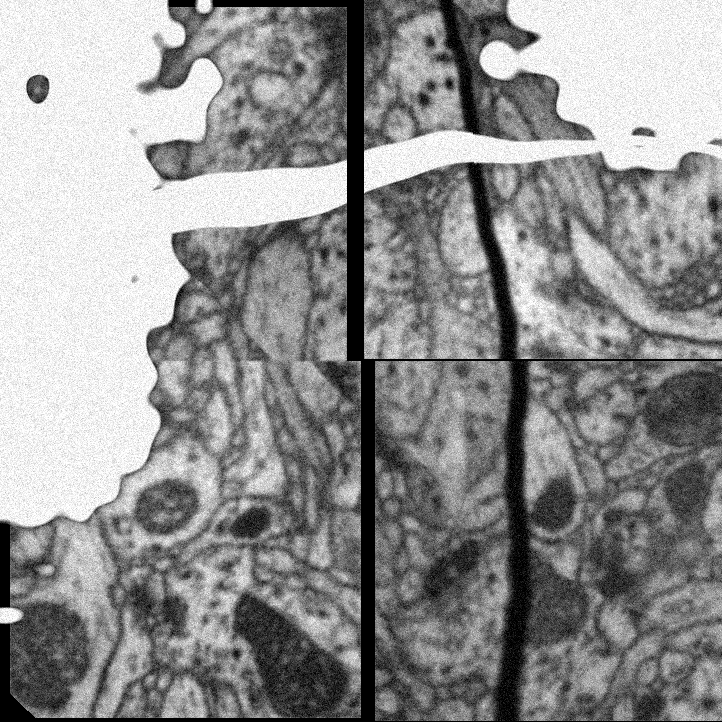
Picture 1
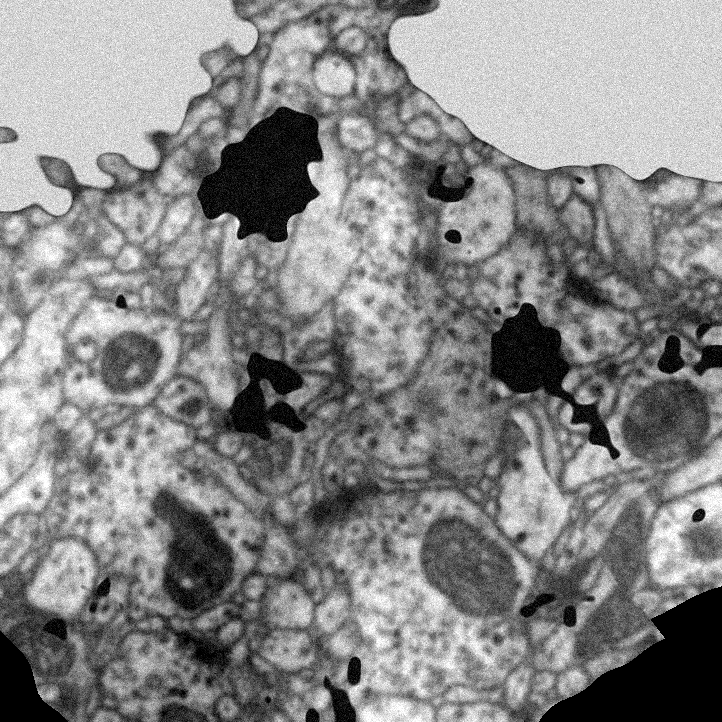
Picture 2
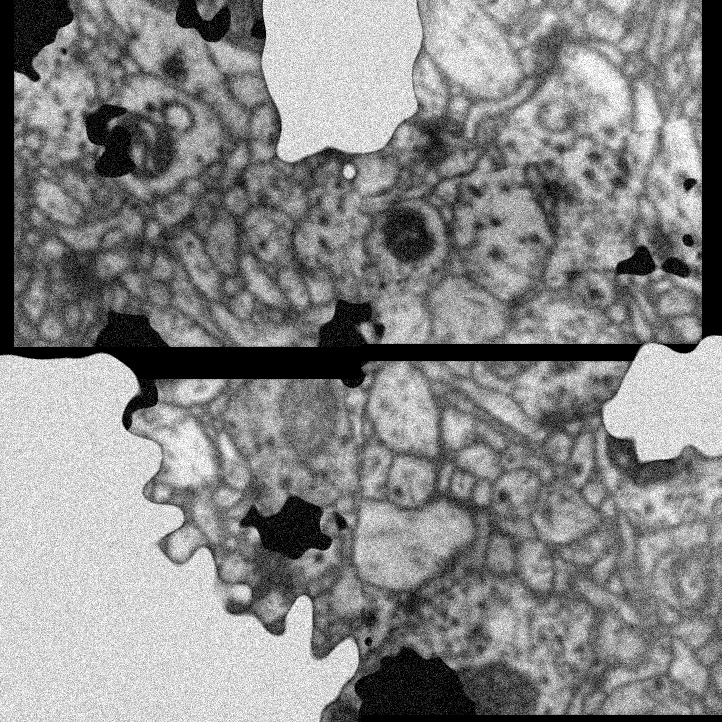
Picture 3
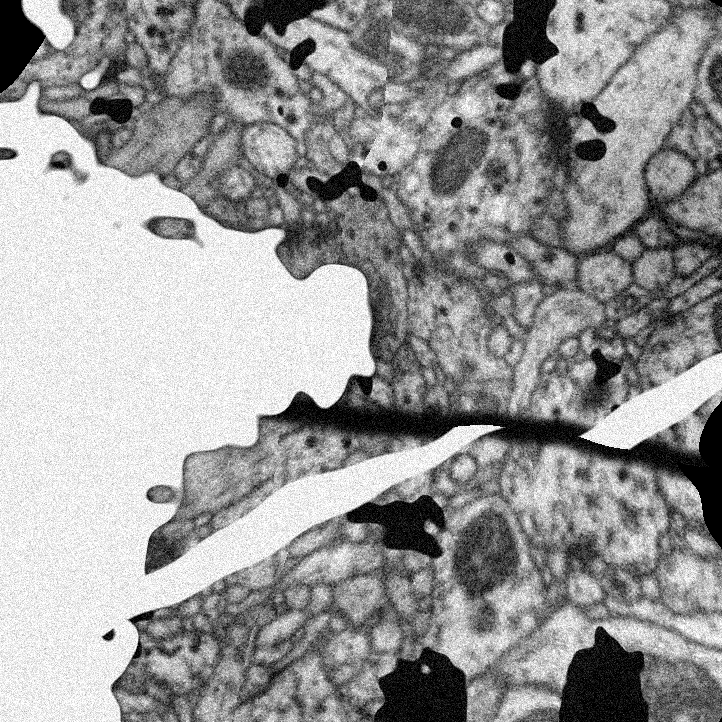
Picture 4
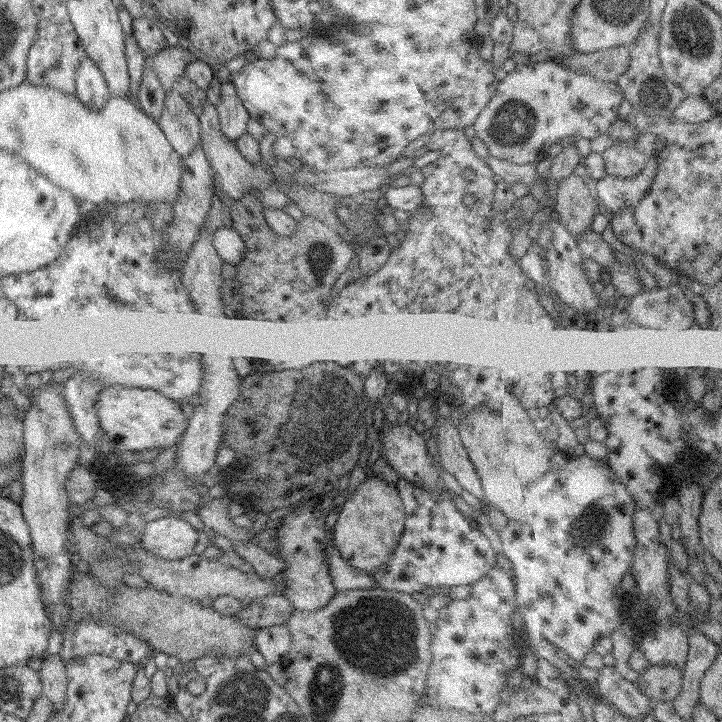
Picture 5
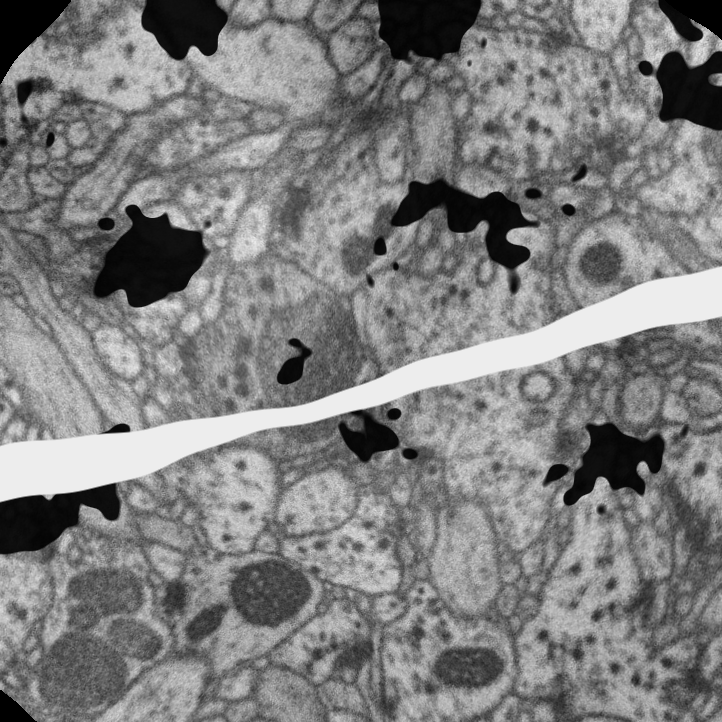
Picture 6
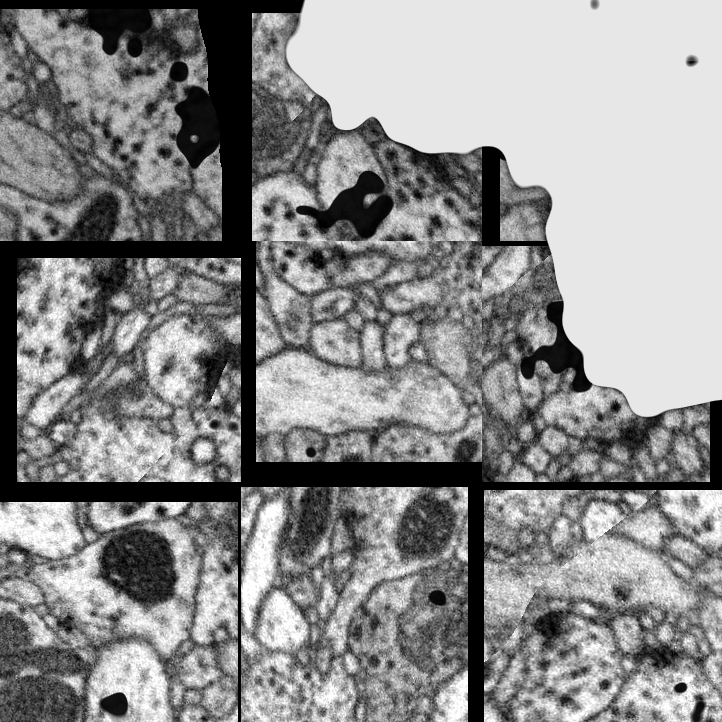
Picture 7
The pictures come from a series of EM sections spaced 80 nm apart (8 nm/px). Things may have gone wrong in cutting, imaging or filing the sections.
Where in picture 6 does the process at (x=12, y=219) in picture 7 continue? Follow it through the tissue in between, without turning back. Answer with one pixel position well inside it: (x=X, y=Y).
(x=341, y=633)

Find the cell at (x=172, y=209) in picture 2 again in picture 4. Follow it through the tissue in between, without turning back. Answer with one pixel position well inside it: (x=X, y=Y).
(x=281, y=628)

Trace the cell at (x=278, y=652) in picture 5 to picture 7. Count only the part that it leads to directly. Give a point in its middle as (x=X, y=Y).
(x=20, y=590)

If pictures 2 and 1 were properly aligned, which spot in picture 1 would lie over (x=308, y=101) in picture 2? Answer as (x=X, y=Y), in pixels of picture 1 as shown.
(x=247, y=124)

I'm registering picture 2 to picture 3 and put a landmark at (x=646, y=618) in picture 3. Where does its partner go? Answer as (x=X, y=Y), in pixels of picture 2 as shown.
(x=319, y=479)

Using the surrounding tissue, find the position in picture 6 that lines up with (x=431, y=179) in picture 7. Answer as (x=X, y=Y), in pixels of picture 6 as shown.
(x=389, y=536)

